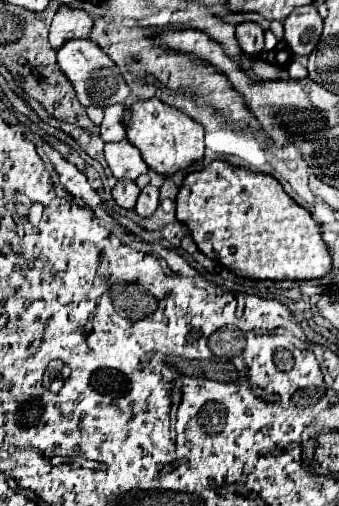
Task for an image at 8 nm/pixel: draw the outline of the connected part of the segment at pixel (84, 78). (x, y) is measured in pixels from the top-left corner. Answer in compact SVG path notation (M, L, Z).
M79 38L79 40L67 40L57 50L57 64L61 72L69 78L73 84L77 98L83 106L109 106L109 104L123 104L129 98L127 82L123 80L119 68L111 64L111 58L105 56L105 52L91 40Z

